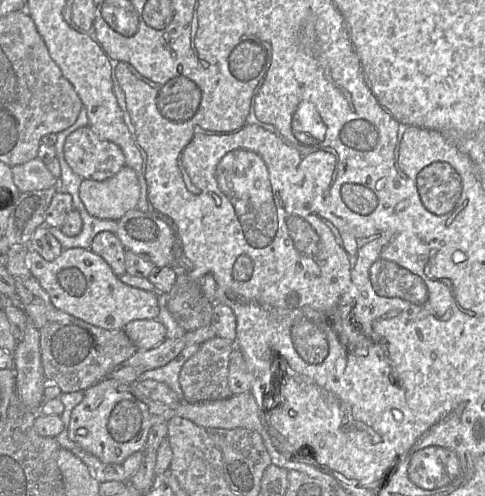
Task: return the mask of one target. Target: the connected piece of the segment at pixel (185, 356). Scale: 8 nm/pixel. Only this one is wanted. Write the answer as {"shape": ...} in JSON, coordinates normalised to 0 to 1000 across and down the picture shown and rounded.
{"shape":[[[400,694],[381,700],[357,726],[342,736],[299,748],[291,754],[285,768],[313,764],[342,774],[357,786],[371,806],[379,808],[375,782],[369,772],[369,754],[379,732],[398,718],[412,702],[412,696]]]}

